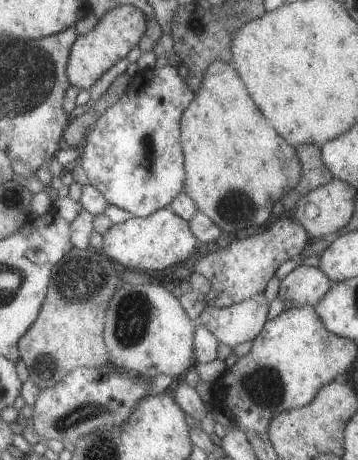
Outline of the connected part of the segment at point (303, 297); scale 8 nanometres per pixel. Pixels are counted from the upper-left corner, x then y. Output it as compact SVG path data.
M298 265L281 282L278 298L296 301L299 305L316 305L328 289L331 280L318 268Z

